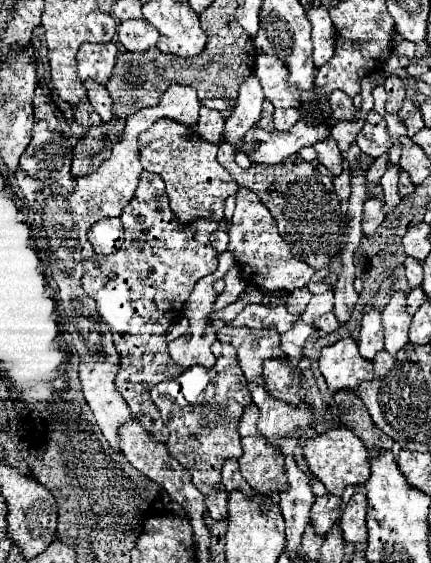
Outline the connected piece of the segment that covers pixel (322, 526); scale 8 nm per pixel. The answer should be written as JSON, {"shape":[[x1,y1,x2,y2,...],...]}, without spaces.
{"shape":[[333,494,317,496,311,508,311,524,315,526,317,534,325,536,329,528,335,524,335,520,339,518,339,504,341,504,341,498,335,498]]}

